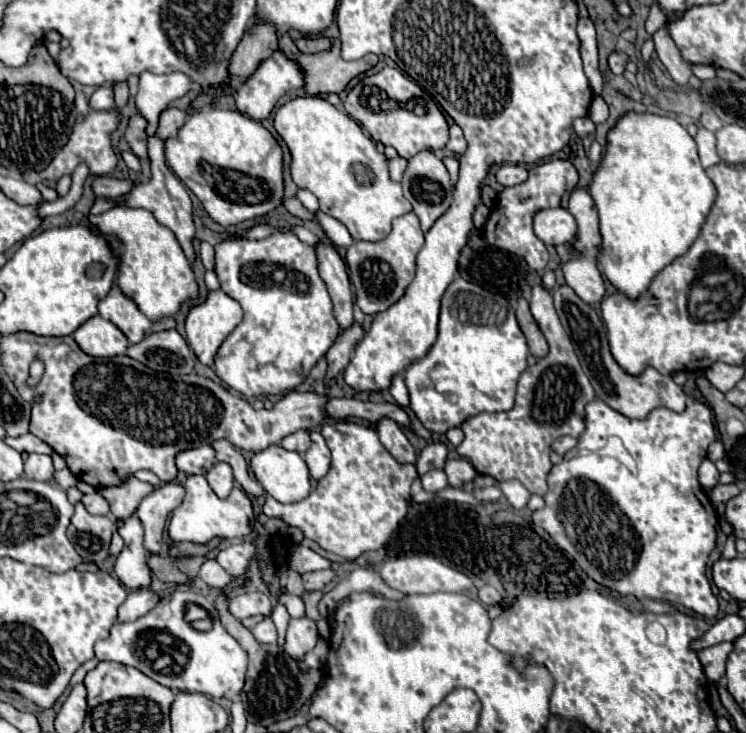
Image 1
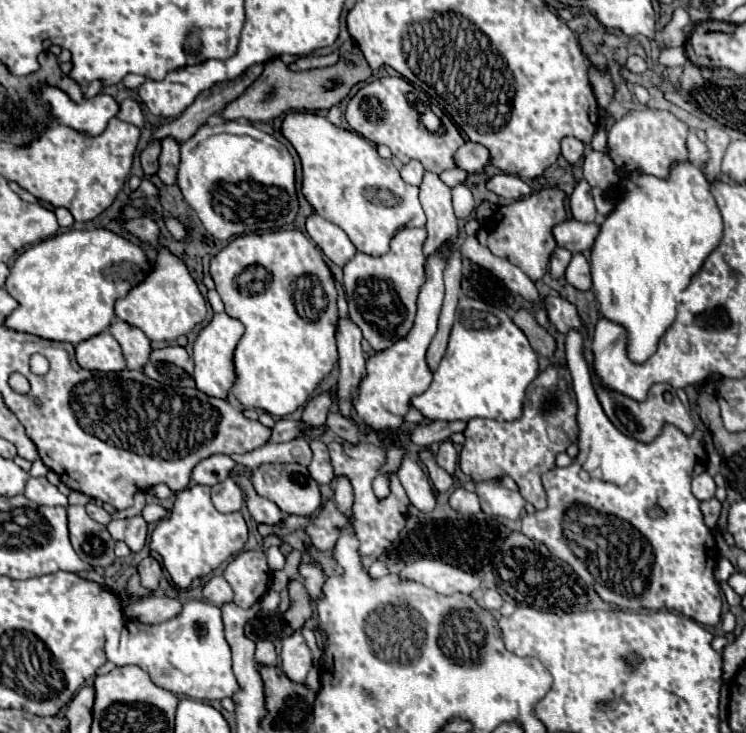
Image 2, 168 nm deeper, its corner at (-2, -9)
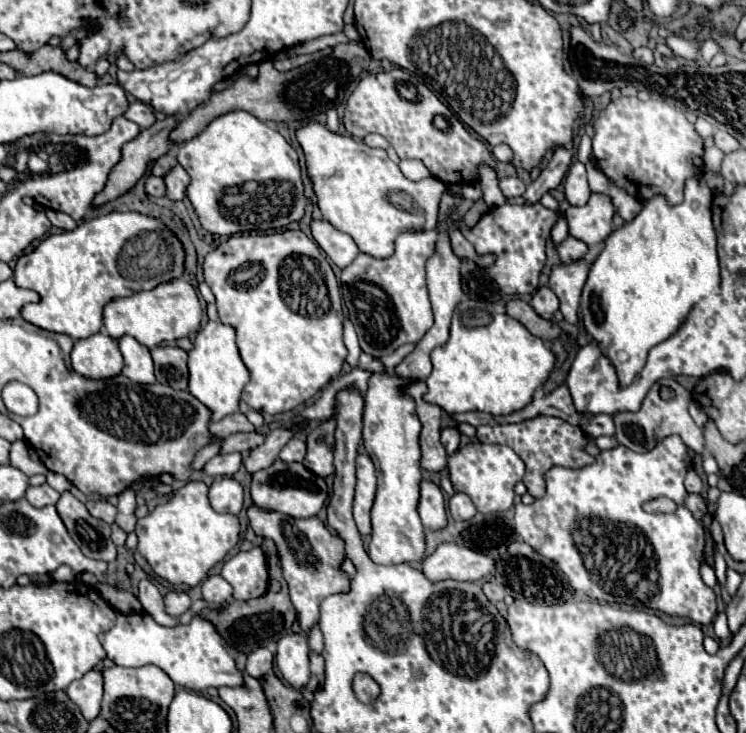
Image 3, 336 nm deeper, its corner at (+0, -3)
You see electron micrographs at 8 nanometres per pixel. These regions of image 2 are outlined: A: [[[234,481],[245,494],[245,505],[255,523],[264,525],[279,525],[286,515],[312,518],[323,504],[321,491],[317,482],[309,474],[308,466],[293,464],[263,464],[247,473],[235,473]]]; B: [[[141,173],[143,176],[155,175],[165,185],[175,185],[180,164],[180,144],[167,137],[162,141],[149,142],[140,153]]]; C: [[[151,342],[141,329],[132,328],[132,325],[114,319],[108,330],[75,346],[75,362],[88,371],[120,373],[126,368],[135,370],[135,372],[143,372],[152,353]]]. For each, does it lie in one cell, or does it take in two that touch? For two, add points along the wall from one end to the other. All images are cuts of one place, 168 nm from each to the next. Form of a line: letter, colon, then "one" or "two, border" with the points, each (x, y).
A: two, border (249, 474), (252, 488), (261, 496), (271, 500), (286, 514)
B: two, border (160, 142), (161, 149), (158, 156), (157, 173)
C: two, border (108, 329), (108, 332), (119, 345), (126, 367)

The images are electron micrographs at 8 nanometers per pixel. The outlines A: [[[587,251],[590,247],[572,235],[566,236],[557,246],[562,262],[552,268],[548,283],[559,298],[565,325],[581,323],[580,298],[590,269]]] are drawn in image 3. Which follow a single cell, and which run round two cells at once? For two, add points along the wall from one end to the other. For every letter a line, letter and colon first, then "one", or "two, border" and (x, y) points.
A: two, border (586, 258), (583, 257), (569, 263), (562, 263)

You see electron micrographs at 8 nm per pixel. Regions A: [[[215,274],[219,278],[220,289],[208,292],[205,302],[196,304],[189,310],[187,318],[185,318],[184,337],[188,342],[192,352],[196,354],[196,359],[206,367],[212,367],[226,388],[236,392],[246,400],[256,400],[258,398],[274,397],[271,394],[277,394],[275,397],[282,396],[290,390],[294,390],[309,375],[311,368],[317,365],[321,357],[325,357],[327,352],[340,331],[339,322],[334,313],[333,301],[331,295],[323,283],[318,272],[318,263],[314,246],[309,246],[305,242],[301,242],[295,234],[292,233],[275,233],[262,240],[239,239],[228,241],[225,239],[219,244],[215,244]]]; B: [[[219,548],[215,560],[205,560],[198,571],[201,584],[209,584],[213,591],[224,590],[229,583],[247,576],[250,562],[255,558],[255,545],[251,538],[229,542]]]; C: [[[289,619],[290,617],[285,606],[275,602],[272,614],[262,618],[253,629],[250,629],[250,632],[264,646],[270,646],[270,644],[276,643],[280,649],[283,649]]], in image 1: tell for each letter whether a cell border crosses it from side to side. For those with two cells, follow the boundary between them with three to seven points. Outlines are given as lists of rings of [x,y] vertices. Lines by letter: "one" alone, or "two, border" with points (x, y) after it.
A: two, border (219, 289), (239, 304), (242, 320), (218, 346), (212, 367)
B: two, border (216, 558), (216, 561), (233, 579)
C: two, border (270, 615), (275, 627), (277, 643)

